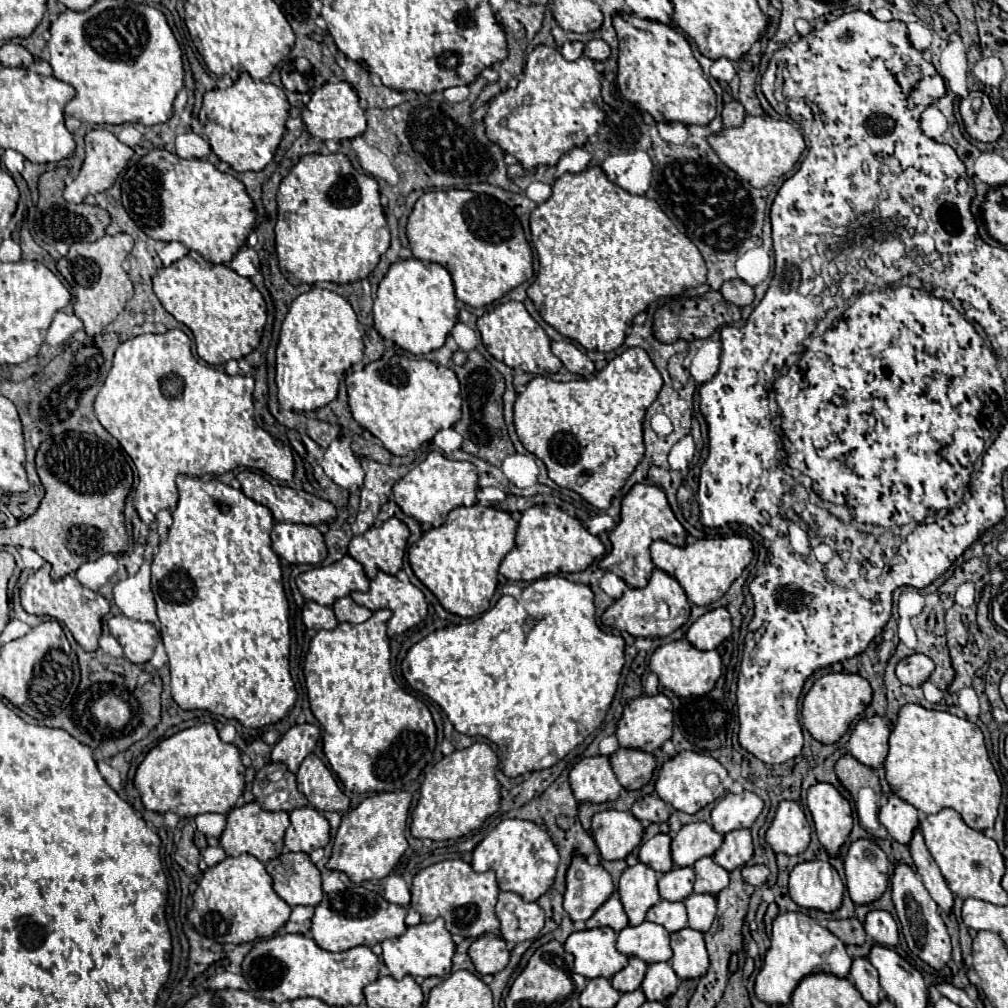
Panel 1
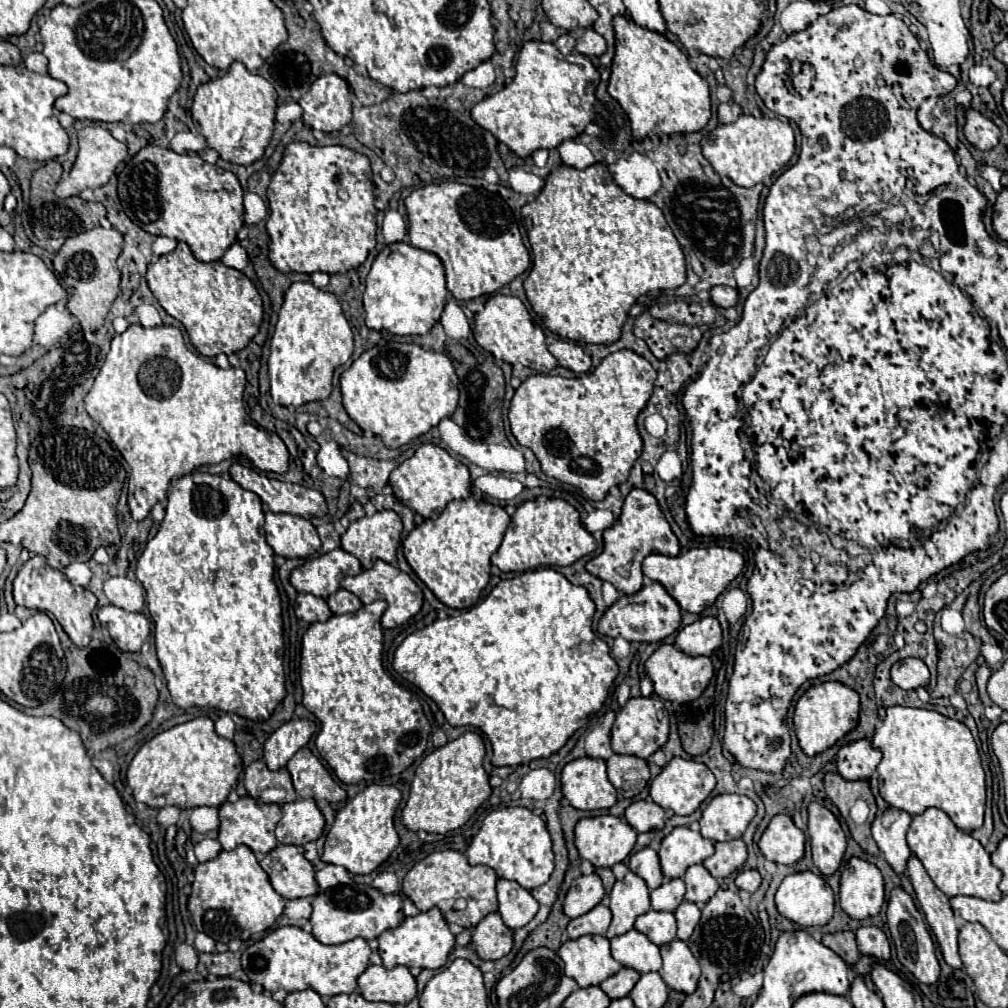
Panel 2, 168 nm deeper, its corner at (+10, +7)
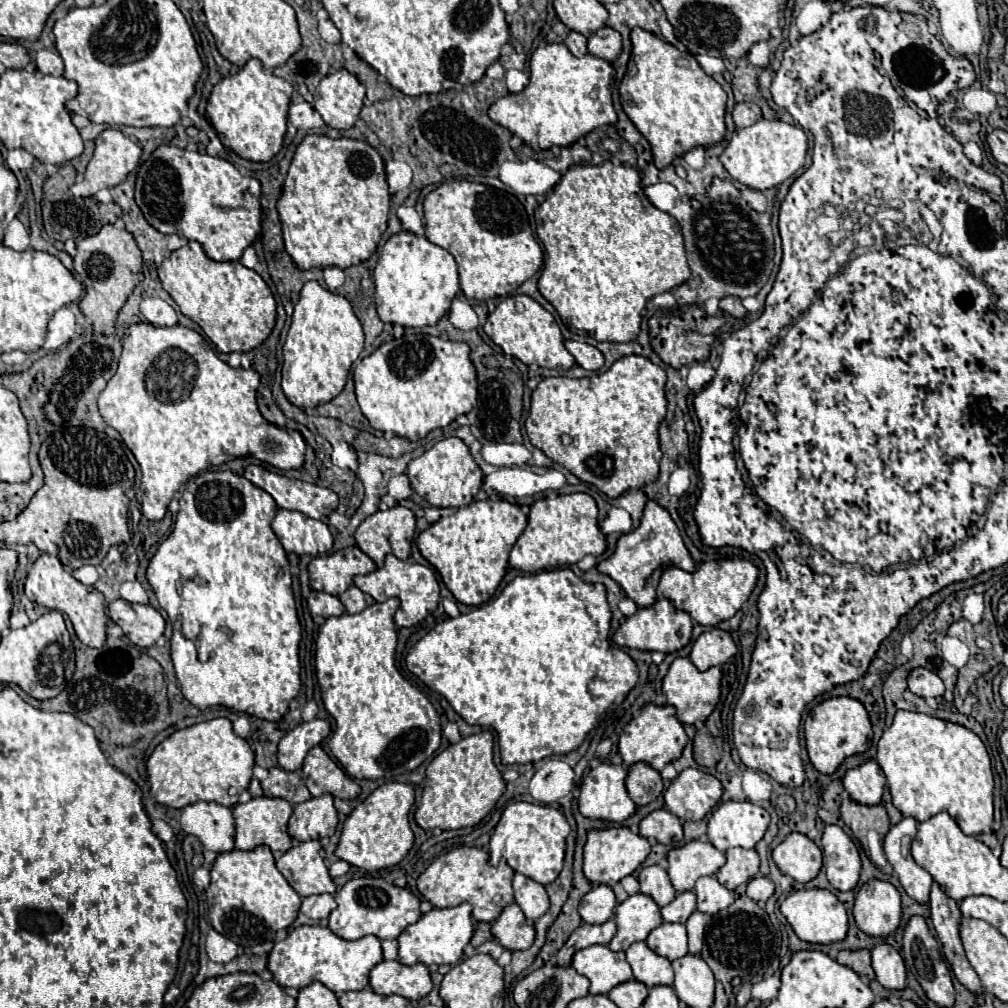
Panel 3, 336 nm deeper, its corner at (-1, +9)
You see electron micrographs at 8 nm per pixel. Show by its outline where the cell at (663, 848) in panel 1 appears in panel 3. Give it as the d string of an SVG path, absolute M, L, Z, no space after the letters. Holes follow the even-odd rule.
M660 864L642 868L640 874L638 874L638 880L642 884L640 892L652 896L658 906L666 906L676 896L676 890L674 890L674 886L668 878L668 872Z

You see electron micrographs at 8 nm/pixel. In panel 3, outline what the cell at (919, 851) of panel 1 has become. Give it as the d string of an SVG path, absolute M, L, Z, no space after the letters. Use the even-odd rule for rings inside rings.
M932 882L930 890L930 912L932 912L932 924L936 930L938 940L942 942L944 956L954 972L954 976L972 992L980 992L980 980L974 968L970 966L964 946L960 940L960 924L962 914L958 908L958 902L950 898L936 882Z

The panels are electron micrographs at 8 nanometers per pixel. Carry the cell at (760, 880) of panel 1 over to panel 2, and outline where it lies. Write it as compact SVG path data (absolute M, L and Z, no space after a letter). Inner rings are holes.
M741 870L737 876L735 876L735 886L741 888L741 890L747 890L749 894L753 894L761 884L761 876L757 870Z

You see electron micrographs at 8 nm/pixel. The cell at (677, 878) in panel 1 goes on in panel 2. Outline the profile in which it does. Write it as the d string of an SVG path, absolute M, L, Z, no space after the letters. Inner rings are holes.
M665 880L659 888L651 892L651 908L659 912L675 912L675 908L683 902L685 884L683 880Z

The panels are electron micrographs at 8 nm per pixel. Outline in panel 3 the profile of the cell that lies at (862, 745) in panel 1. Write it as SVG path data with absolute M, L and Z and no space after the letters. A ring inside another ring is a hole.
M870 758L864 764L850 768L842 782L852 800L860 804L878 804L882 798L886 778L878 762Z

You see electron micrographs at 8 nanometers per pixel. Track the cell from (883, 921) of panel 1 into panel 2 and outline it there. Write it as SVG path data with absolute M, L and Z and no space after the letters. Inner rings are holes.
M859 928L857 930L857 948L863 956L869 956L873 960L879 962L887 962L889 960L889 942L887 936L883 934L883 930L879 928Z

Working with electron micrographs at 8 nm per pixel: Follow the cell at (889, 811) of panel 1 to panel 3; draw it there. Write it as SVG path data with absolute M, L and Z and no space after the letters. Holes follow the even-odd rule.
M904 816L898 824L890 826L888 834L884 836L884 852L908 896L916 898L918 902L928 902L932 876L918 866L910 854L910 844L916 836L916 824L918 822L912 816Z

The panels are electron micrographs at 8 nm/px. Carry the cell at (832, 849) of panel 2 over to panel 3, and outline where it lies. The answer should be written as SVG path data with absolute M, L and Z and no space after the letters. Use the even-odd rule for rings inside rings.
M828 824L822 834L822 856L830 884L842 892L852 890L860 878L860 854L850 836L838 826Z

